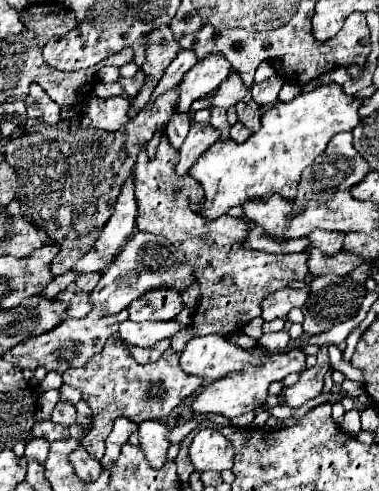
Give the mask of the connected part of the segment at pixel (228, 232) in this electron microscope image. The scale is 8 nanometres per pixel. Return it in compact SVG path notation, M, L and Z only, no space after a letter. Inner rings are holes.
M166 136L158 146L156 158L146 158L144 146L140 148L134 182L136 182L136 202L138 216L136 226L140 232L160 234L170 240L176 248L186 252L186 262L196 268L200 284L200 302L194 312L194 334L174 334L172 348L182 352L192 336L220 334L228 336L234 330L244 328L252 318L262 312L262 298L270 292L282 290L292 280L304 280L308 274L308 252L298 254L268 254L258 250L246 250L242 242L250 232L250 222L242 218L222 216L214 222L206 222L200 214L192 212L190 204L202 198L202 186L194 178L178 176L174 172L174 162L178 160L178 150L170 146ZM178 188L178 194L174 192Z

